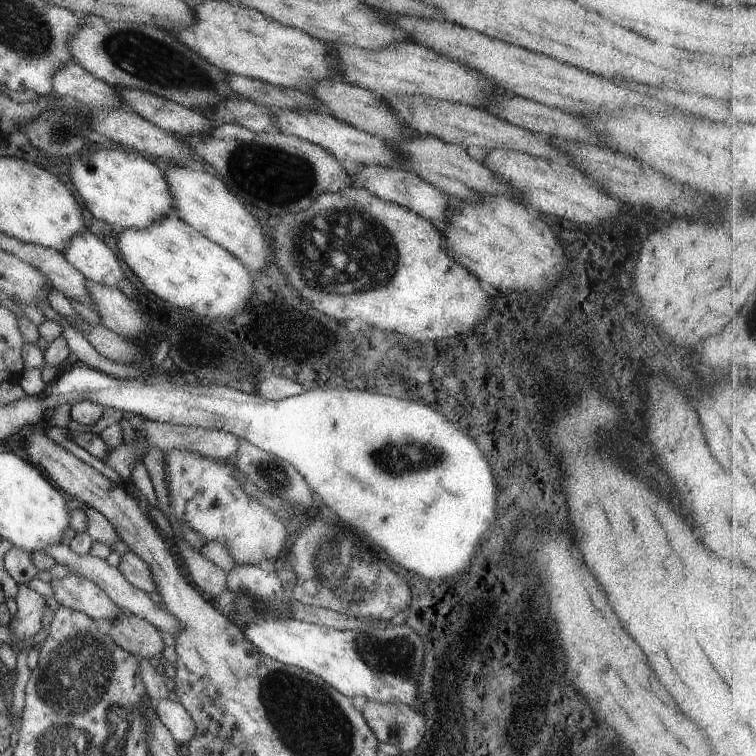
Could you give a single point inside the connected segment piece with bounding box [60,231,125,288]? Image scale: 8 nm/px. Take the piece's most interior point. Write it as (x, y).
(86, 254)

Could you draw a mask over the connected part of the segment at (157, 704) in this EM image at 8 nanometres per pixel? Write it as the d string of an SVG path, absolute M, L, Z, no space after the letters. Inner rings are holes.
M173 698L155 701L152 704L152 710L159 722L167 728L177 745L186 745L193 738L195 724L178 701L173 700Z

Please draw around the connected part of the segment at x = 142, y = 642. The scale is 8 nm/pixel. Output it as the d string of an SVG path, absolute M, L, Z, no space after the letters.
M121 612L121 616L111 622L107 634L122 650L145 660L158 658L165 647L157 628L129 612Z

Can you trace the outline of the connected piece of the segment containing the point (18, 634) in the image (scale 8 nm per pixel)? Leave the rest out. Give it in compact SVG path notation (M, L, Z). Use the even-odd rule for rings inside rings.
M19 585L15 596L17 612L6 628L13 634L13 644L30 639L41 629L41 617L45 611L45 598L29 589L26 585Z

